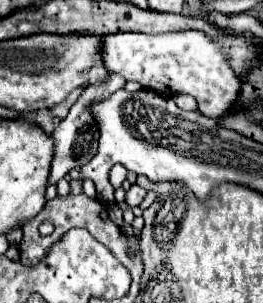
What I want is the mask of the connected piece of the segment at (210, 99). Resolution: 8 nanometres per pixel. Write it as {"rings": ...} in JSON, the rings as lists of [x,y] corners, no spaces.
{"rings":[[[182,30],[170,34],[134,34],[118,32],[102,38],[104,64],[110,72],[136,80],[162,96],[190,94],[196,98],[198,108],[208,118],[224,116],[236,102],[240,78],[234,74],[224,44],[198,30]]]}

